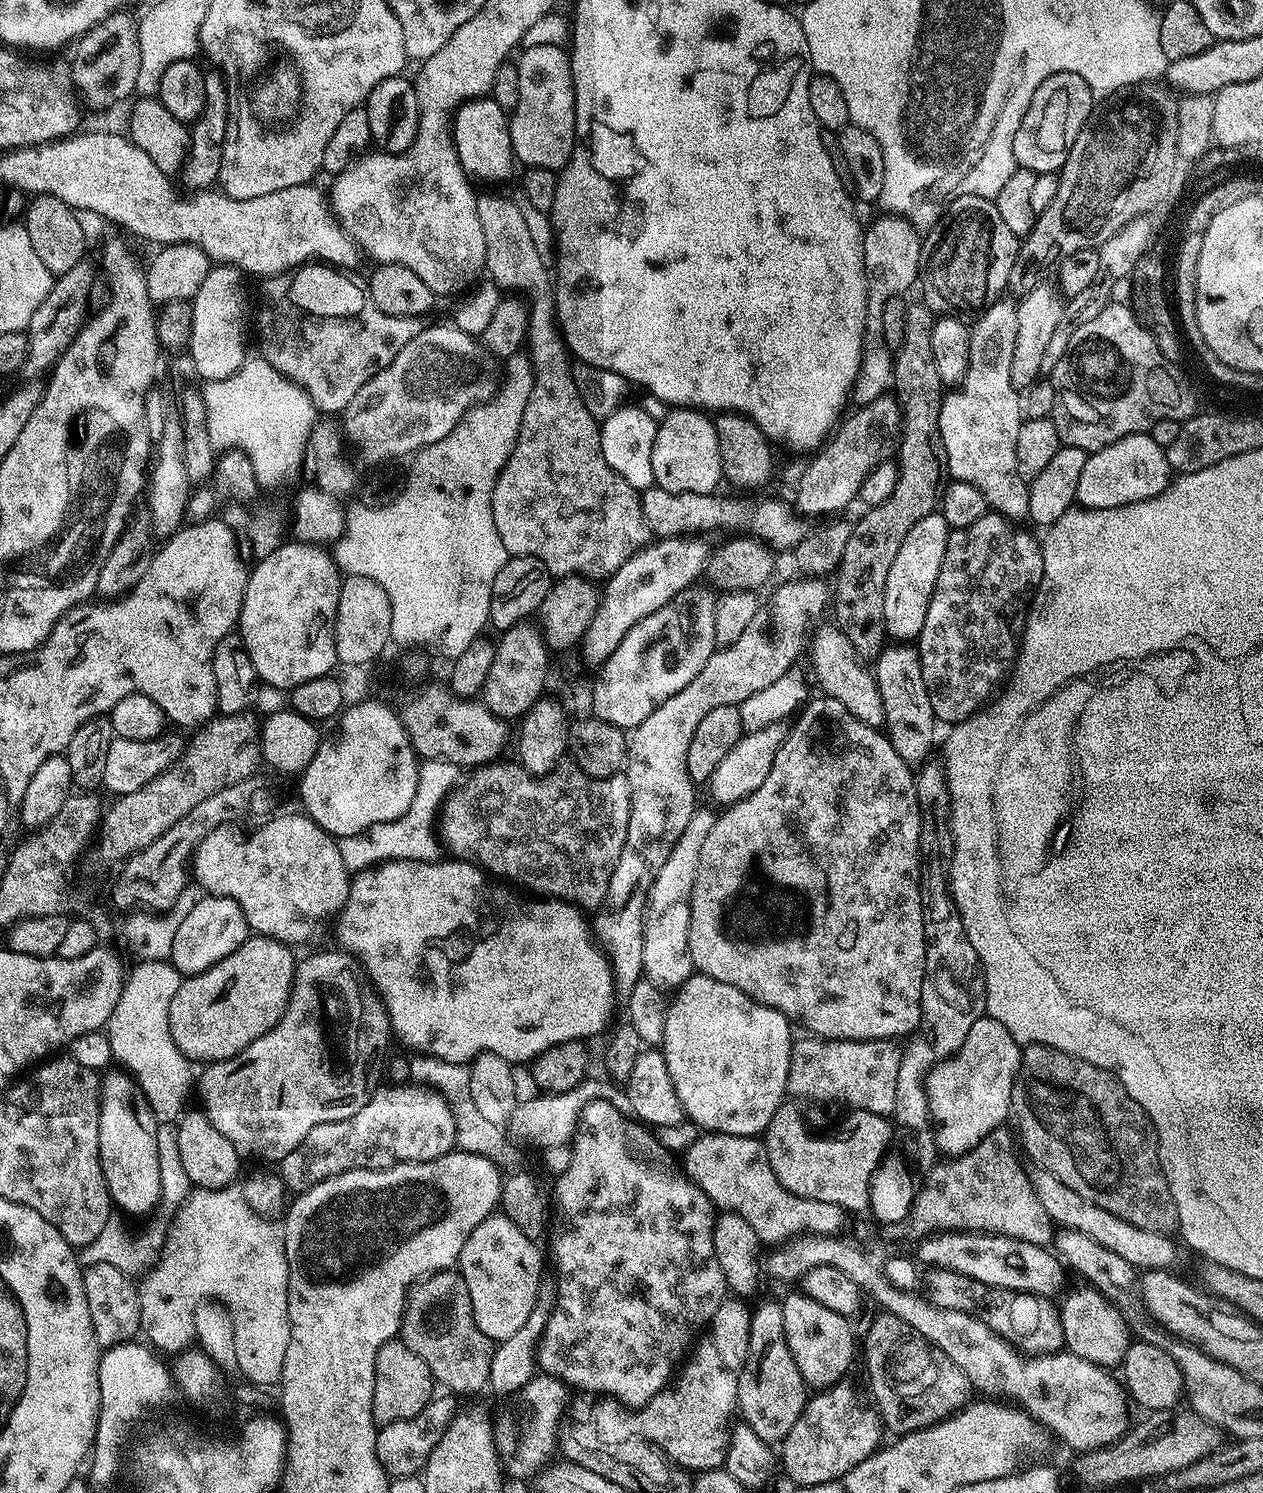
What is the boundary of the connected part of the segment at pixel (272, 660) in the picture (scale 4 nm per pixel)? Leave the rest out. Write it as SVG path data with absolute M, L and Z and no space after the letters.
M284 542L269 557L262 557L255 561L254 567L248 573L246 590L242 598L242 610L240 611L238 621L238 631L242 639L244 639L244 649L248 652L248 657L254 666L257 677L263 683L265 680L272 688L284 688L284 690L291 690L294 686L298 686L302 682L310 682L310 678L322 678L329 675L333 671L332 667L337 667L338 664L336 658L336 611L338 610L338 594L340 593L342 573L336 567L336 561L332 559L327 551L323 552L324 548L319 543L293 543Z

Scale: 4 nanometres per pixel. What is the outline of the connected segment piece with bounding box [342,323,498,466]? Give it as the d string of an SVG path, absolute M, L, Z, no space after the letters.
M451 323L424 327L418 338L410 338L410 342L398 350L398 358L394 358L386 370L374 374L374 378L370 378L370 382L366 382L354 398L350 398L342 413L343 439L348 444L352 443L353 450L362 459L369 460L369 465L379 466L385 462L399 461L399 456L411 457L420 449L446 438L446 434L450 434L465 413L475 404L487 400L498 386L497 377L492 377L491 370L484 365L483 355L481 345Z

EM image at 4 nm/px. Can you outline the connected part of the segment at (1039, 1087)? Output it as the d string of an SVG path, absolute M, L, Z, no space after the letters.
M1029 1044L1020 1053L1020 1069L1010 1084L1010 1112L1016 1115L1015 1131L1023 1155L1025 1152L1035 1167L1054 1174L1058 1182L1066 1182L1083 1200L1142 1230L1177 1231L1178 1210L1159 1164L1158 1134L1146 1110L1126 1092L1115 1074L1048 1045Z

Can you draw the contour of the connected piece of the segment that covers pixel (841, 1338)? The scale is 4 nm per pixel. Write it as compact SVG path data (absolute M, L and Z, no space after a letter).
M793 1290L782 1300L782 1326L786 1330L786 1342L805 1384L812 1390L823 1390L845 1379L852 1355L857 1355L858 1340L852 1337L849 1317L838 1314L822 1302Z

